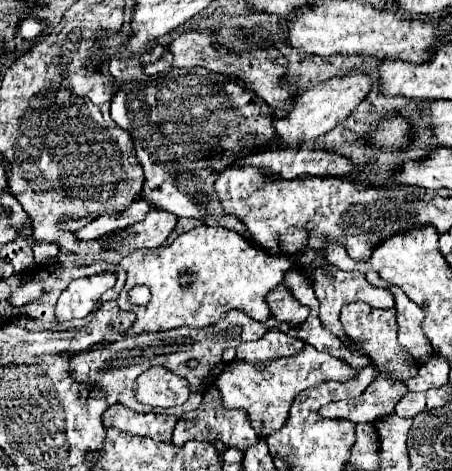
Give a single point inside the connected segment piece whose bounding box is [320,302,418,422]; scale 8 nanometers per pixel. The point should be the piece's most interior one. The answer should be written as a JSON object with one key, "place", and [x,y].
{"place":[375,330]}

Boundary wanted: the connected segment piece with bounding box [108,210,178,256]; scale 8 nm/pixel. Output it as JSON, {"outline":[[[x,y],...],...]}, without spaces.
{"outline":[[[150,210],[142,222],[132,224],[124,232],[110,234],[110,250],[126,256],[138,248],[158,248],[174,230],[178,216],[164,212],[164,210]]]}

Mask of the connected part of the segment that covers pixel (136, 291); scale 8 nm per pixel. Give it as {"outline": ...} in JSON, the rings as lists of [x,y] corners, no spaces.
{"outline":[[[134,286],[130,292],[128,292],[128,302],[130,304],[136,304],[136,306],[144,306],[150,298],[150,290],[148,286]]]}

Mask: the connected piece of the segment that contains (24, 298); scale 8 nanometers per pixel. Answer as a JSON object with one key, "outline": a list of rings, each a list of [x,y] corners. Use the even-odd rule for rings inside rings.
{"outline":[[[28,282],[26,286],[22,286],[20,290],[16,290],[16,294],[12,294],[10,302],[14,306],[20,306],[20,304],[26,304],[26,302],[32,302],[34,298],[38,298],[42,294],[42,286],[38,282]]]}

